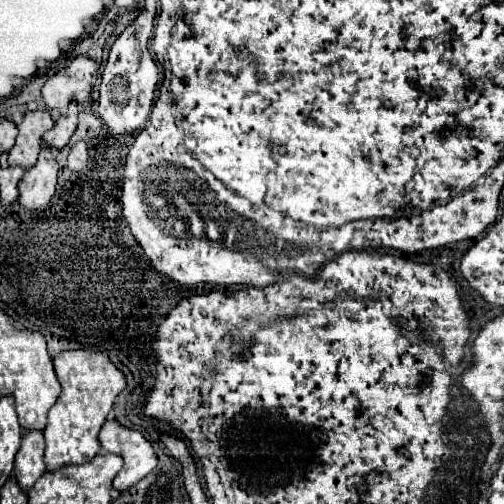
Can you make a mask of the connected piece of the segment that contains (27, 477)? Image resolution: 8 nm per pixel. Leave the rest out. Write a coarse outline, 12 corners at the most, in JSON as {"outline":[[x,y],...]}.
{"outline":[[25,432],[13,476],[27,492],[45,472],[43,432]]}

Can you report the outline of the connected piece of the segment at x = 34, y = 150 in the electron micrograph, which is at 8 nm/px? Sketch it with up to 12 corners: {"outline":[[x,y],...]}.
{"outline":[[47,110],[27,112],[9,166],[37,164],[41,138],[53,128]]}

